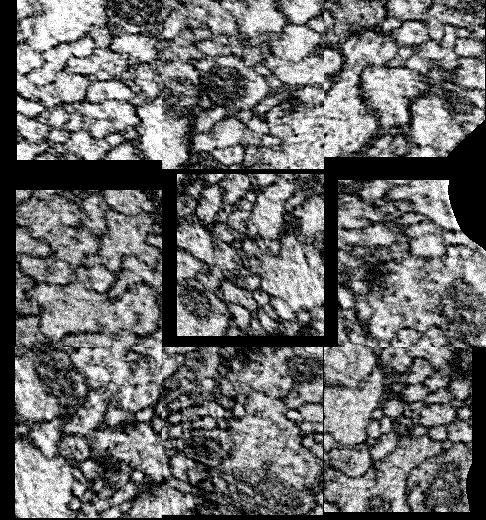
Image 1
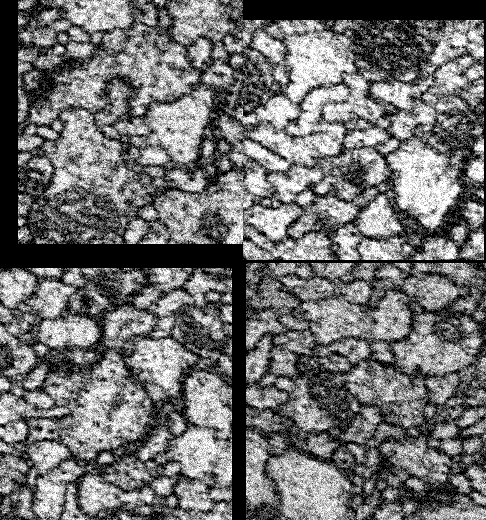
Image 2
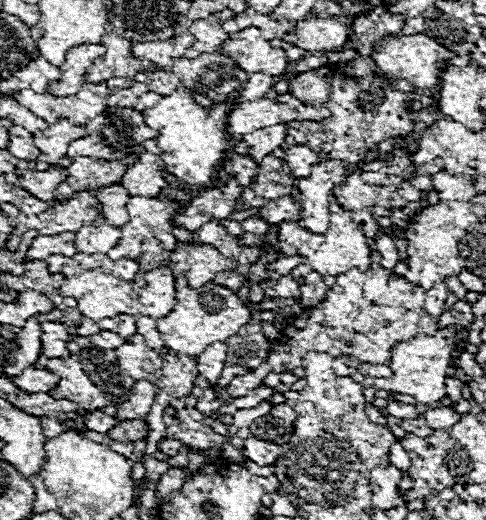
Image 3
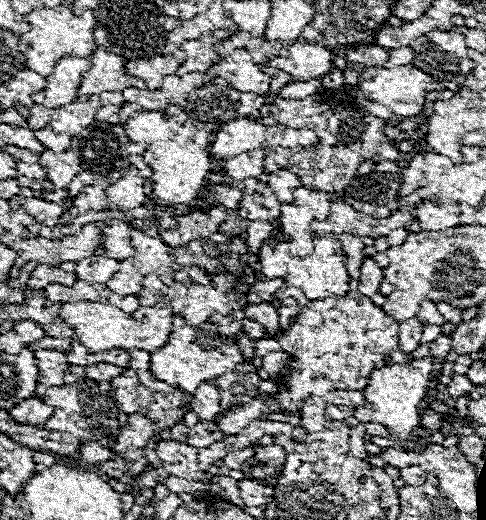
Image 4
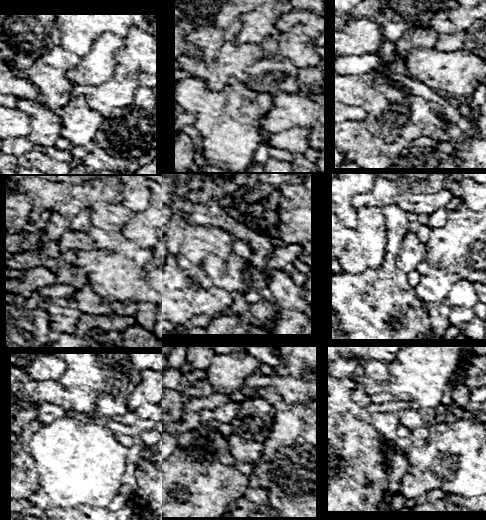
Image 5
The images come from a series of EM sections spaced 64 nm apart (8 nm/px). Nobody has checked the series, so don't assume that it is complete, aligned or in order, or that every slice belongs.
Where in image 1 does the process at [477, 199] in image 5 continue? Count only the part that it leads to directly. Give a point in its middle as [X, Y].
[426, 240]

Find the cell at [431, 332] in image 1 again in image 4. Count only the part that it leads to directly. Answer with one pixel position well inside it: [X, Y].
[452, 315]

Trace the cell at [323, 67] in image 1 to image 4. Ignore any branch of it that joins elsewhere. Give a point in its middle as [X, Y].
[306, 61]

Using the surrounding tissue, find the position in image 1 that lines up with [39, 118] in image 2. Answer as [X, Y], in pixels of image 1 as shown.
[228, 391]

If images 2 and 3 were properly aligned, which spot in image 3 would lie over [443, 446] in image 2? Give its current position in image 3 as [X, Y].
[217, 417]

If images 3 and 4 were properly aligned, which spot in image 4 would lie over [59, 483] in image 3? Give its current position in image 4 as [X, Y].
[47, 511]

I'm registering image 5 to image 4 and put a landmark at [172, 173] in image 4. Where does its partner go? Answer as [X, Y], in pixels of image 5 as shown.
[221, 142]

